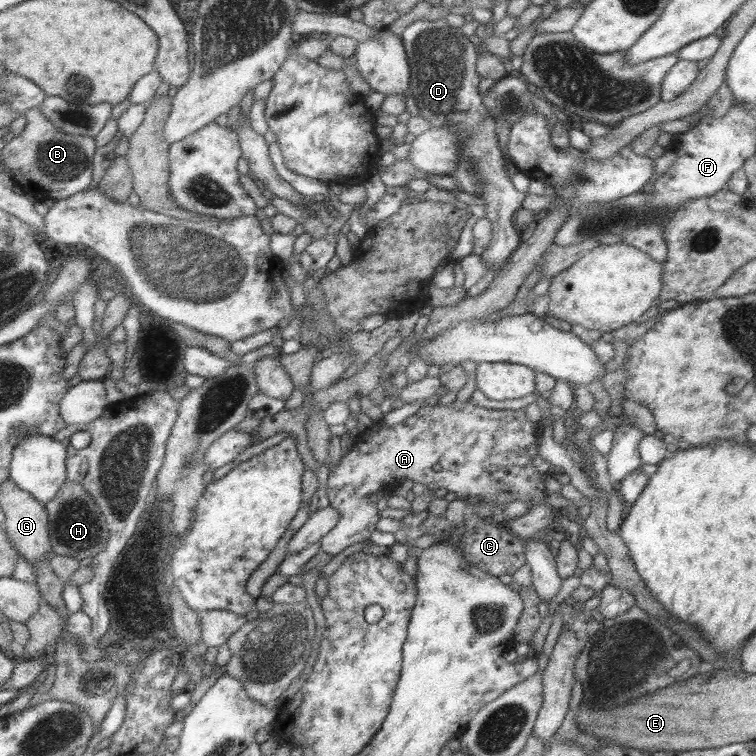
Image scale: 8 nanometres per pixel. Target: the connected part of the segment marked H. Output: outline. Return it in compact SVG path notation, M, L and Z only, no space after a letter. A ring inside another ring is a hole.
M66 481L57 491L57 495L43 505L47 514L47 528L49 528L49 542L55 555L71 556L87 566L88 560L105 549L109 534L107 534L105 520L93 498L83 491L81 485Z

